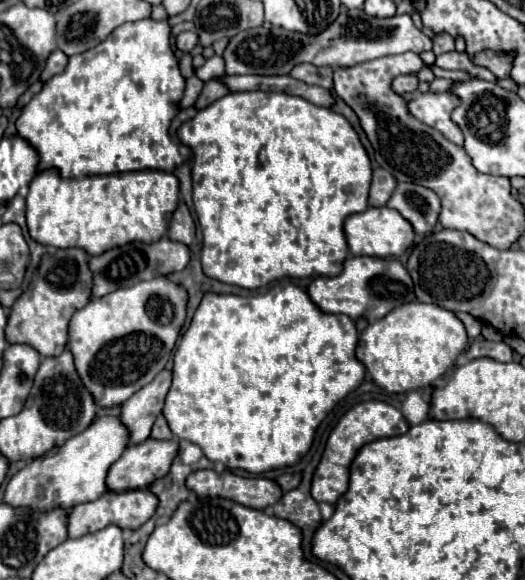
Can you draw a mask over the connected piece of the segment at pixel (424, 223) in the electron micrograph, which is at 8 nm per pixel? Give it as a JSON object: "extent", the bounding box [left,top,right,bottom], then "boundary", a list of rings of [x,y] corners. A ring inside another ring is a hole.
{"extent":[388,183,440,233],"boundary":[[[398,183],[388,207],[408,219],[416,233],[430,233],[438,221],[440,199],[434,191],[416,183]]]}

